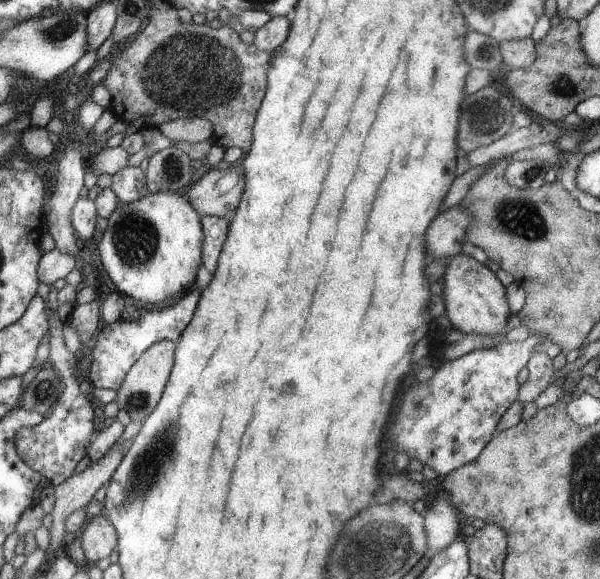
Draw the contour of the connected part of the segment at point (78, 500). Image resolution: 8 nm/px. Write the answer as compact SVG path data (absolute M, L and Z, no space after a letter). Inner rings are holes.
M118 442L107 452L107 455L100 459L97 463L92 463L84 470L81 474L73 474L68 480L65 480L59 485L55 485L55 497L56 502L52 515L52 525L49 528L50 542L46 552L52 553L47 554L48 559L51 557L57 557L62 551L64 552L65 540L67 540L67 520L68 517L77 510L84 508L94 498L94 494L98 492L101 486L106 485L111 479L112 474L118 468L124 453L127 450L128 444L119 444Z

